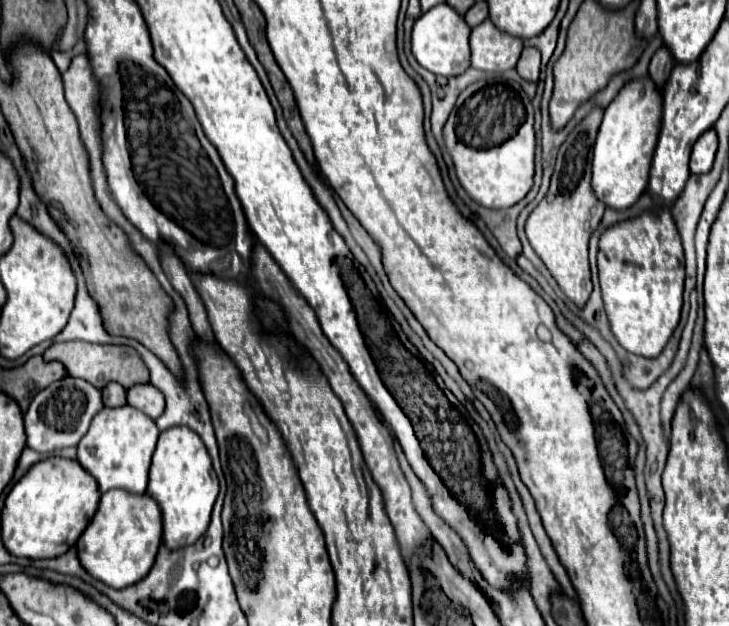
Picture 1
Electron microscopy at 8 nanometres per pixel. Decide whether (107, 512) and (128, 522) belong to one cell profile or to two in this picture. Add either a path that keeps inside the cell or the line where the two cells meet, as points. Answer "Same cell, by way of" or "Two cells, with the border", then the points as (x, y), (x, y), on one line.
Same cell, by way of (119, 513)

